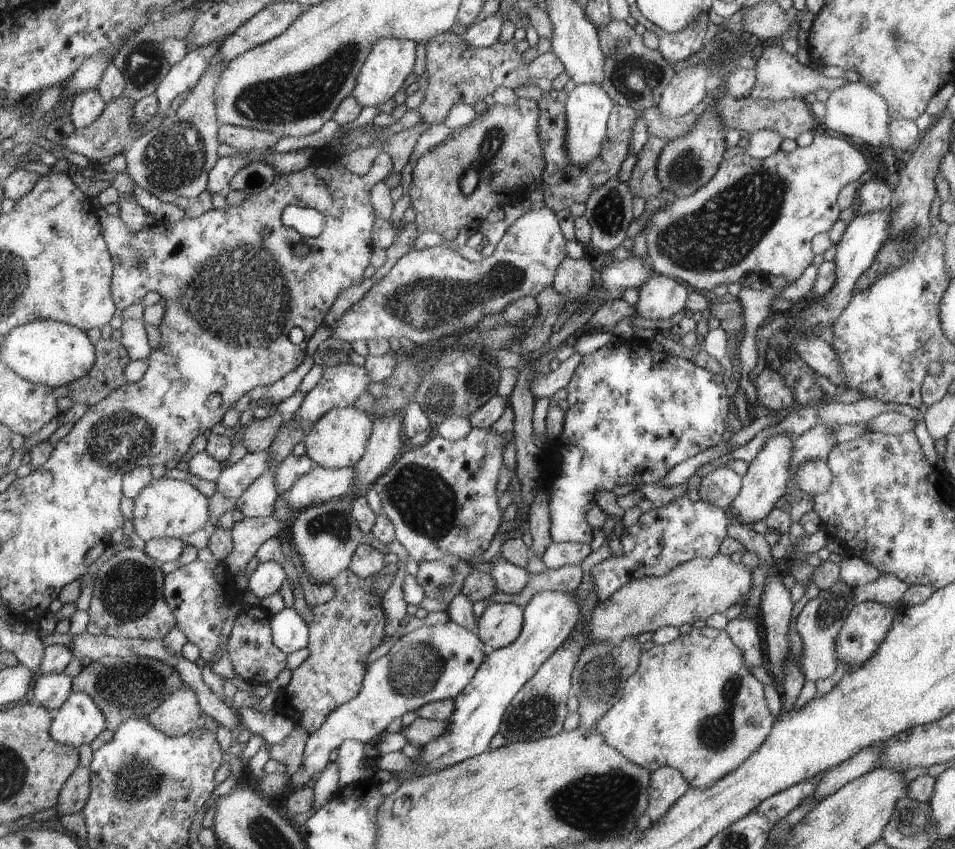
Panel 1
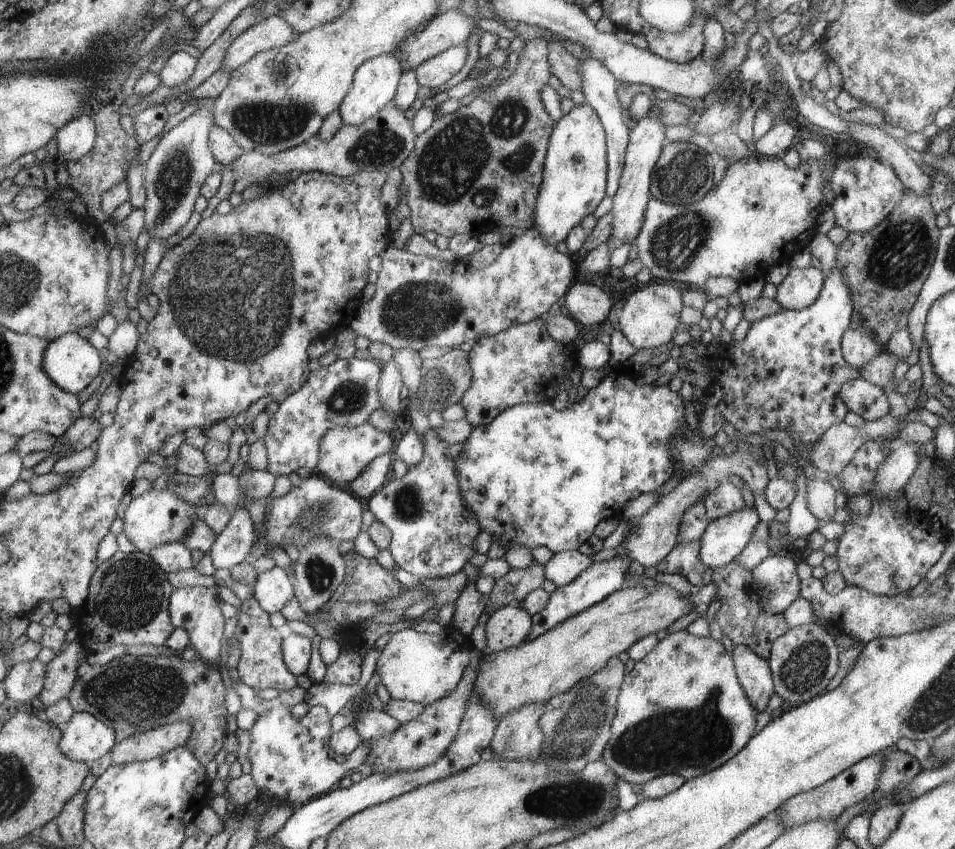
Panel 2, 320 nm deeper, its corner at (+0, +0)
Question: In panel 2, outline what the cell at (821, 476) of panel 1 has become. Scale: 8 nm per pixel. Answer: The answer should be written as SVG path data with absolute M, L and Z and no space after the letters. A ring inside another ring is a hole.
M823 475L816 476L807 483L807 503L810 512L823 525L832 521L832 516L838 508L835 500L838 492L830 483L823 481Z

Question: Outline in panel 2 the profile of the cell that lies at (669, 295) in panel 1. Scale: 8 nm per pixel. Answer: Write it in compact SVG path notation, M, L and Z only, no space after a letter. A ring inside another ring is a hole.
M658 282L647 284L642 290L634 292L626 300L622 312L620 312L620 332L637 350L658 348L662 344L668 344L678 328L678 316L682 310L680 300L683 300L680 298L680 292L676 288L672 288L670 284L658 284Z

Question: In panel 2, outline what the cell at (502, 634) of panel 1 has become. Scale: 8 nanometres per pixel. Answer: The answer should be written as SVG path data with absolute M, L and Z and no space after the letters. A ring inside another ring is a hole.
M518 605L495 610L486 622L486 651L516 648L528 640L532 626L529 611Z

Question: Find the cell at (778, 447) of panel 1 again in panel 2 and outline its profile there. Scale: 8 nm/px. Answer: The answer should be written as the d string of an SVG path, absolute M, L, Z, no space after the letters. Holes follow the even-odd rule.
M747 506L721 519L710 520L699 540L702 564L712 572L730 564L748 546L760 521L757 511Z

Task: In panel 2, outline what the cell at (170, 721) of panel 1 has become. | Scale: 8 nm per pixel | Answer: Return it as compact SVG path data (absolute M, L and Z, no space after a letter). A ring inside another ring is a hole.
M176 721L165 724L164 726L129 736L114 746L112 750L112 765L125 765L132 761L149 761L156 757L165 755L173 751L176 747L184 747L190 743L193 738L192 726L184 721Z

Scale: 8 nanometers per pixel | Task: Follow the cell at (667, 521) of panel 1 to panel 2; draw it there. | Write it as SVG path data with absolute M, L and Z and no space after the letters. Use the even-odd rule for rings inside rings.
M700 541L683 545L678 544L666 558L656 563L659 572L681 574L695 588L711 582L712 571L702 564L700 557Z

